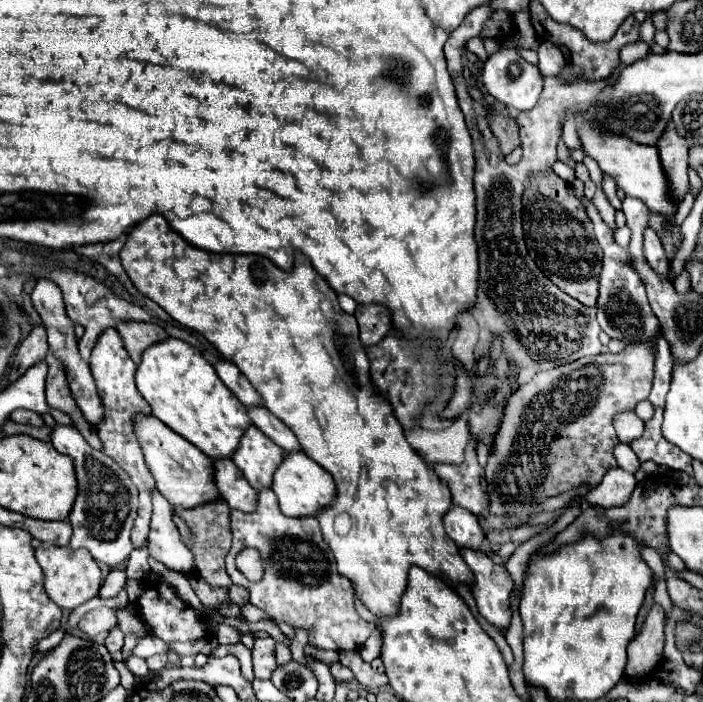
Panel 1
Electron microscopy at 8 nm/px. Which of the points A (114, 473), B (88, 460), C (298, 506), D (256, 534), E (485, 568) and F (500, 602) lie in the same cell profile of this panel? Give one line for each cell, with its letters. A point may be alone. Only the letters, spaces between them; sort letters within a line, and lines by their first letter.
A B
C
D
E F

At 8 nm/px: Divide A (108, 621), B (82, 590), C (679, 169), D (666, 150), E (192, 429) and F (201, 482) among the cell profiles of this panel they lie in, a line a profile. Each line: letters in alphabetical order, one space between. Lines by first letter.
A
B
C D
E
F

